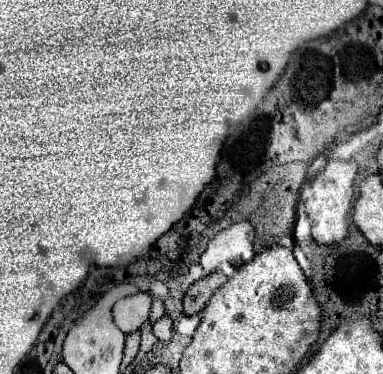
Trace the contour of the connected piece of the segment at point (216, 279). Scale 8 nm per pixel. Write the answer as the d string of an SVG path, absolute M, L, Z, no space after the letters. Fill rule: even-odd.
M213 271L207 277L195 281L183 297L183 313L195 315L197 311L201 311L205 303L211 299L211 295L215 293L215 289L219 289L225 281L227 277L223 275L223 271Z

